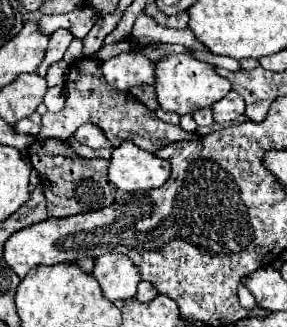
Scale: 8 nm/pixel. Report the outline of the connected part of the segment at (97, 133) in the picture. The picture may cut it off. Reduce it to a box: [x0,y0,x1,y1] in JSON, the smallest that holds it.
[74,125,110,149]

